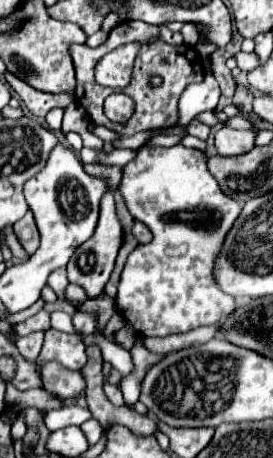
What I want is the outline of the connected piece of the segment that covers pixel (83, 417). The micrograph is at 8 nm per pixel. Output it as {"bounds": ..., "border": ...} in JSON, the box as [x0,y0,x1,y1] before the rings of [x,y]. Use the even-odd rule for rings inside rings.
{"bounds":[45,405,89,431],"border":[[[73,405],[73,407],[49,411],[47,417],[45,417],[45,425],[47,425],[49,431],[57,431],[57,429],[65,429],[69,425],[81,425],[77,421],[87,421],[87,417],[89,417],[87,409],[77,411],[77,405]]]}

